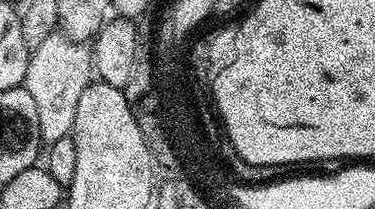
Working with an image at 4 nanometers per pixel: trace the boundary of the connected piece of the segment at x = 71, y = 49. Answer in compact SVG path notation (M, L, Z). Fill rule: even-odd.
M61 32L49 33L39 45L31 48L24 88L36 103L36 115L40 115L40 135L46 145L56 143L56 139L64 139L73 134L76 106L80 103L80 95L84 95L84 91L92 84L93 73L94 62L91 50L85 44L71 41Z

